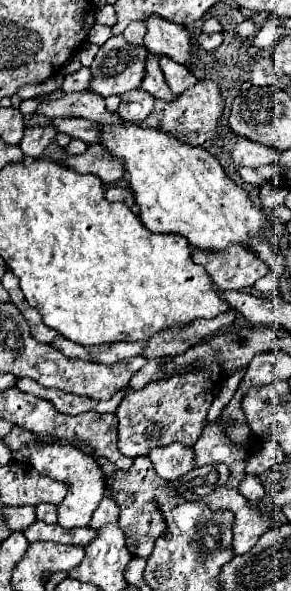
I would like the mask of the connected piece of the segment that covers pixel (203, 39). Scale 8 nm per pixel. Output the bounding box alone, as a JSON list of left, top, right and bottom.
[196,33,222,51]

